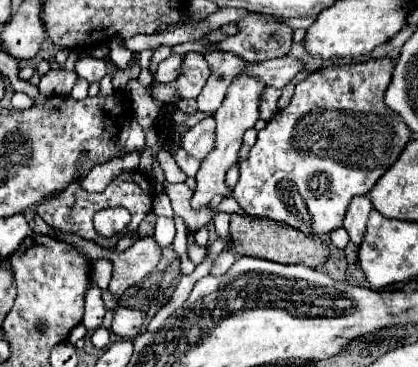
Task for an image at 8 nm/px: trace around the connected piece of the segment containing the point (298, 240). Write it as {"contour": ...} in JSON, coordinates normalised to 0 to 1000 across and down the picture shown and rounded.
{"contour":[[[555,586],[550,602],[550,646],[560,662],[565,689],[593,695],[593,700],[617,700],[617,706],[641,706],[679,722],[737,722],[737,728],[761,728],[780,717],[789,678],[766,646],[732,640],[713,624],[699,624],[689,613],[670,613],[646,597],[617,597],[617,591],[584,591],[584,586]]]}

